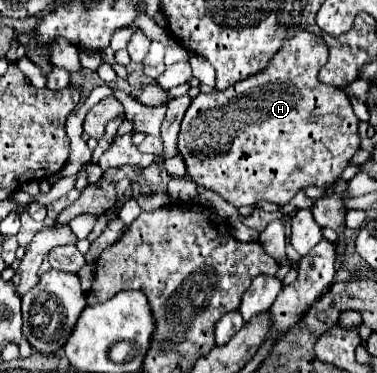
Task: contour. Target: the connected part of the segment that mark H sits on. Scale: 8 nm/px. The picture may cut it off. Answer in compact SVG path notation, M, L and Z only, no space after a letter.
M297 31L291 39L285 39L283 45L279 47L279 51L271 57L271 61L267 63L267 67L255 75L249 75L247 79L235 83L233 87L225 89L225 91L215 91L211 95L197 95L193 99L193 103L189 105L185 117L183 117L183 123L181 123L181 131L179 131L179 141L177 141L177 151L179 155L183 157L185 161L185 167L187 167L187 177L193 179L199 187L203 189L209 189L209 191L215 191L219 193L227 203L235 205L235 207L241 207L241 205L253 205L257 201L269 201L269 203L275 203L279 207L287 205L297 191L309 187L309 185L315 185L315 187L329 187L333 183L337 183L341 179L341 173L345 171L345 167L349 165L351 157L355 155L355 151L359 149L359 131L357 131L357 125L359 125L359 119L355 117L353 109L351 109L351 103L349 103L349 97L343 89L337 89L337 87L331 87L331 85L323 85L319 79L317 79L317 73L319 69L327 63L327 43L315 35L315 33L309 33L309 31Z

